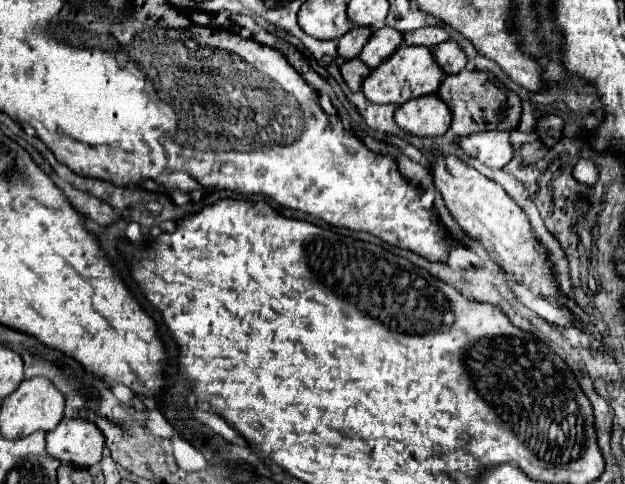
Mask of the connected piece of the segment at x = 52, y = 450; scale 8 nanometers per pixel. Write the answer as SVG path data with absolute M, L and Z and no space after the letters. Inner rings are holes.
M61 420L59 426L47 434L47 452L57 460L61 460L63 464L73 464L81 468L97 464L101 460L103 446L105 446L105 436L89 420Z

